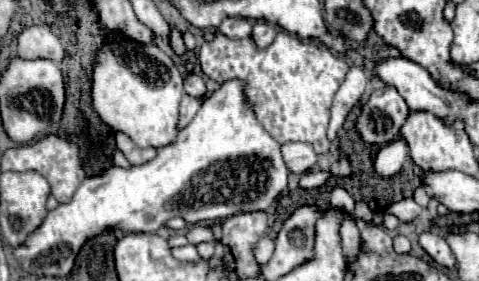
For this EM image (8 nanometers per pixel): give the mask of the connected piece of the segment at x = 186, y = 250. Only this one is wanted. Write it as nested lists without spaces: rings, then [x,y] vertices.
[[[176,247],[172,249],[172,255],[180,261],[188,261],[188,263],[200,263],[200,255],[196,251],[196,247]]]

